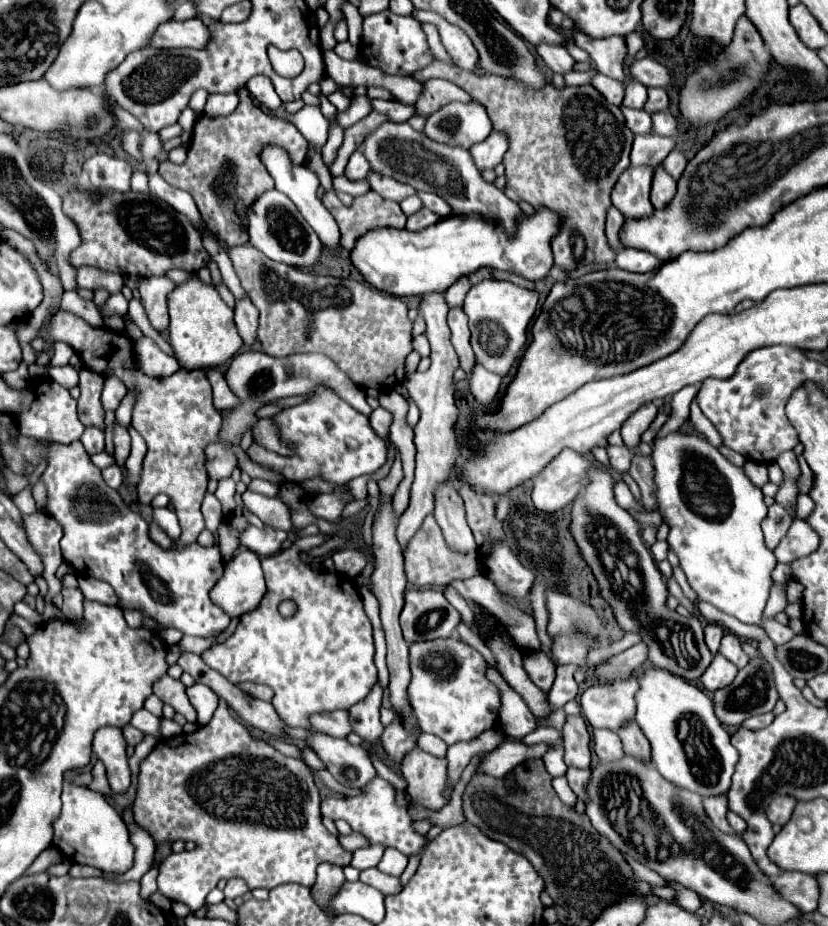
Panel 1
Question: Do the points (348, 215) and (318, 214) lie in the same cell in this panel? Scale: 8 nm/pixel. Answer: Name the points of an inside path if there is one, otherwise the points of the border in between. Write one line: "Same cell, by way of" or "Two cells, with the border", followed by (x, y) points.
Two cells, with the border (322, 200), (325, 208), (329, 210), (339, 225), (342, 247)

